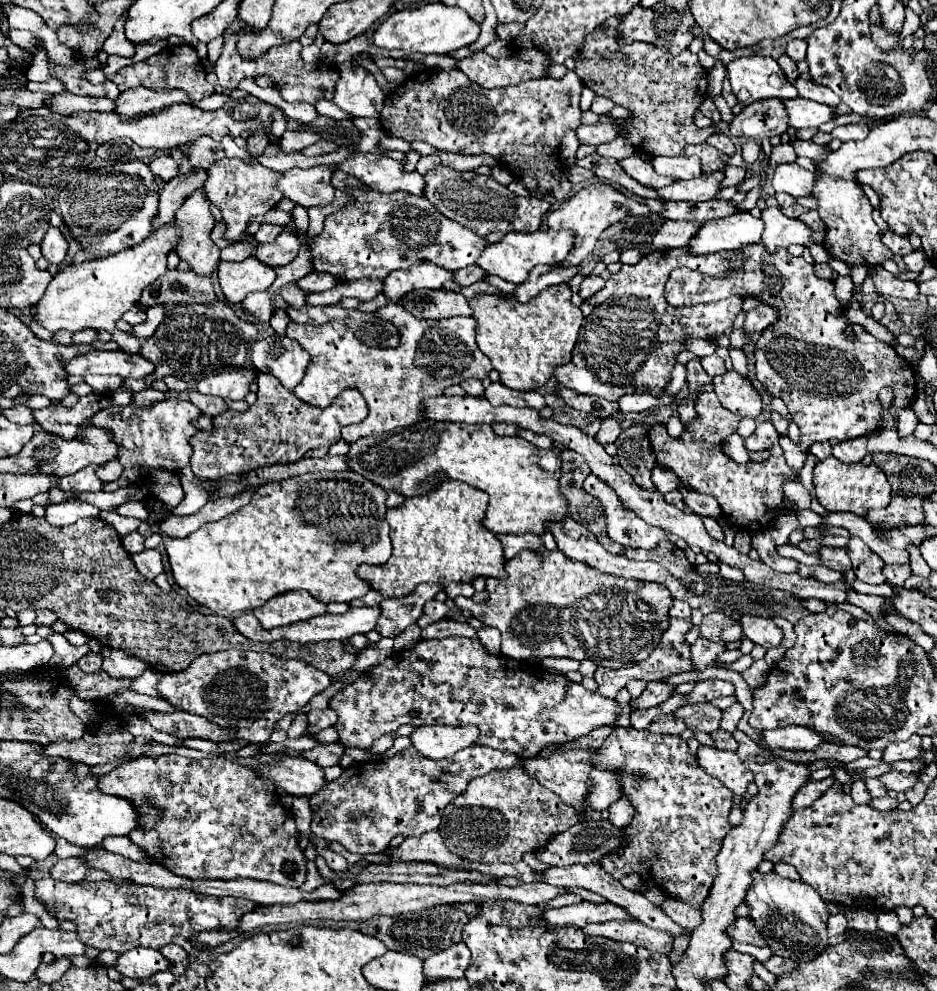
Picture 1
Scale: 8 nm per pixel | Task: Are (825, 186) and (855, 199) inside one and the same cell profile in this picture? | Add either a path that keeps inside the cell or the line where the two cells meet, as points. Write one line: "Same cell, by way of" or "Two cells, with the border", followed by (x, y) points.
Same cell, by way of (840, 195)

